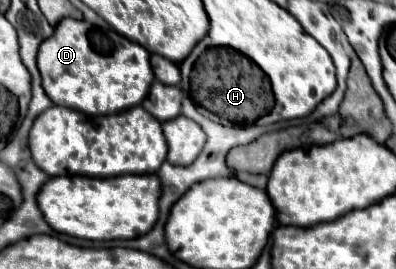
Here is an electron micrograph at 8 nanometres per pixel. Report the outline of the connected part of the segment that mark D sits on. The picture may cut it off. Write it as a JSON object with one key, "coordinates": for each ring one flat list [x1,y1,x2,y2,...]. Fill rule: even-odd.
{"coordinates":[[65,18,55,26,55,34,41,44,37,66,51,102,85,112,87,116,117,114,139,106,155,80,149,52,143,46,127,40,113,28,101,30,87,20,75,18]]}

